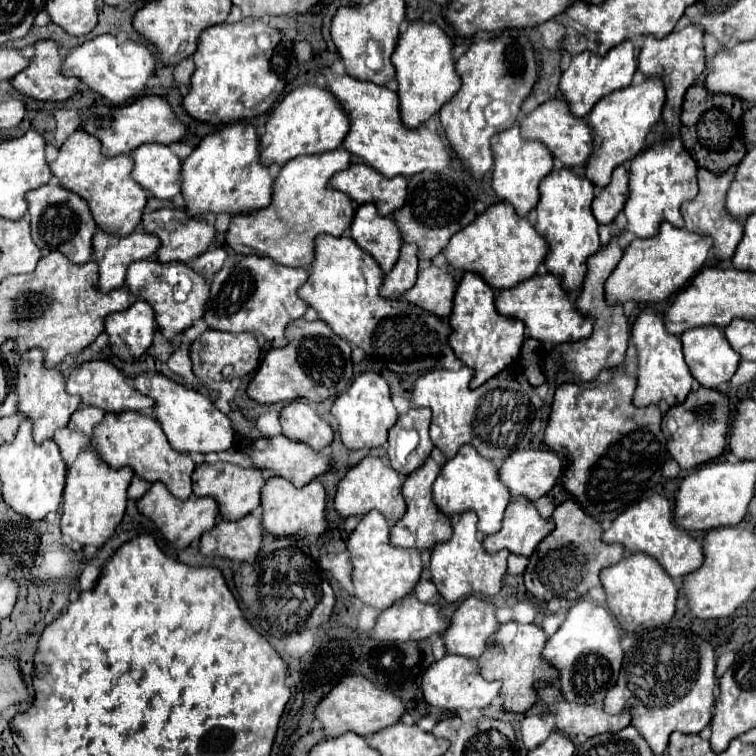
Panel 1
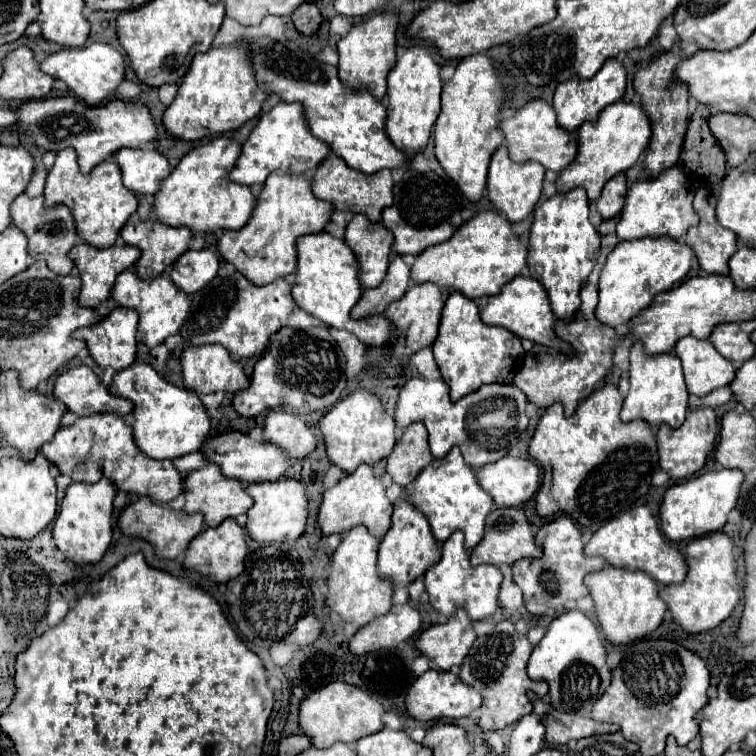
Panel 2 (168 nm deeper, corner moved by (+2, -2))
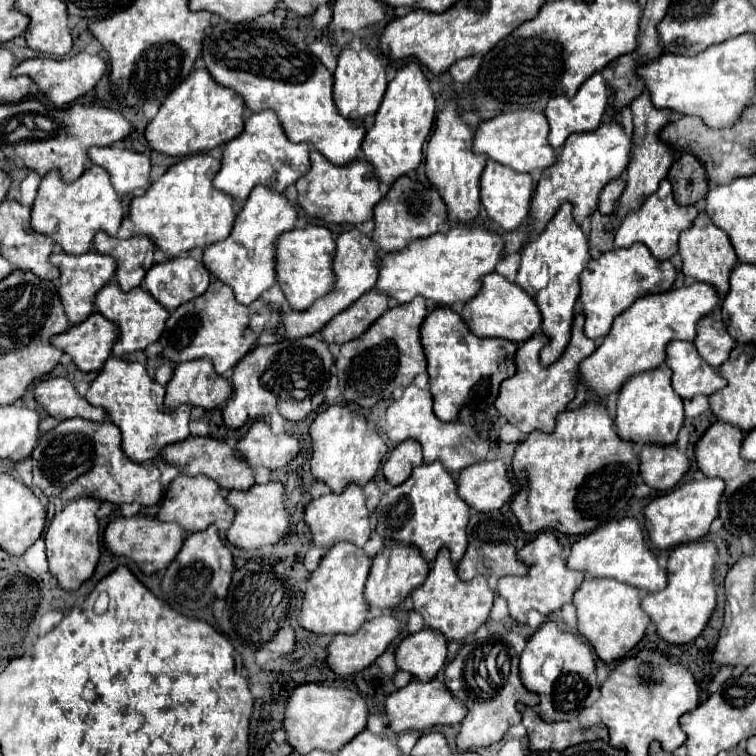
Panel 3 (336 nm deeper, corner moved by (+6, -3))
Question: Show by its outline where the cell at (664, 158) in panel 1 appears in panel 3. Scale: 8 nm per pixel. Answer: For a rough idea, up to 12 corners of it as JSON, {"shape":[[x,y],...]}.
{"shape":[[664,179],[616,229],[616,247],[644,243],[656,259],[678,251],[696,205],[678,205]]}

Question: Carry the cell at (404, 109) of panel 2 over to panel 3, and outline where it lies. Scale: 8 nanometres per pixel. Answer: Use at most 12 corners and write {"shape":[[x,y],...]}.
{"shape":[[400,67],[362,145],[382,183],[420,165],[436,101]]}

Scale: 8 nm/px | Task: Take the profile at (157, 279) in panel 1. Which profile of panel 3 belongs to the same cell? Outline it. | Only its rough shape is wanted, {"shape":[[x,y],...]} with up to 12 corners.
{"shape":[[110,281],[96,309],[114,321],[114,355],[144,351],[170,317],[144,285]]}

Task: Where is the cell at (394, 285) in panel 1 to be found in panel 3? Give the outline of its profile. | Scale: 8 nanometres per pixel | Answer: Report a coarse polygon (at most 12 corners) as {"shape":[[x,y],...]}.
{"shape":[[370,289],[324,329],[326,343],[360,337],[390,297]]}

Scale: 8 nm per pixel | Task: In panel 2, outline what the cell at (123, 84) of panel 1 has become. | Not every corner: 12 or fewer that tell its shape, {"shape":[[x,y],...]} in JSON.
{"shape":[[110,44],[66,48],[40,62],[86,104],[124,80]]}

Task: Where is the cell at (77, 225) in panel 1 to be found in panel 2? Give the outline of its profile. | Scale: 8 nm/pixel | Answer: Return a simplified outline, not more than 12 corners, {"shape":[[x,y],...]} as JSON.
{"shape":[[20,194],[12,224],[28,254],[56,274],[70,274],[76,224],[66,206]]}

